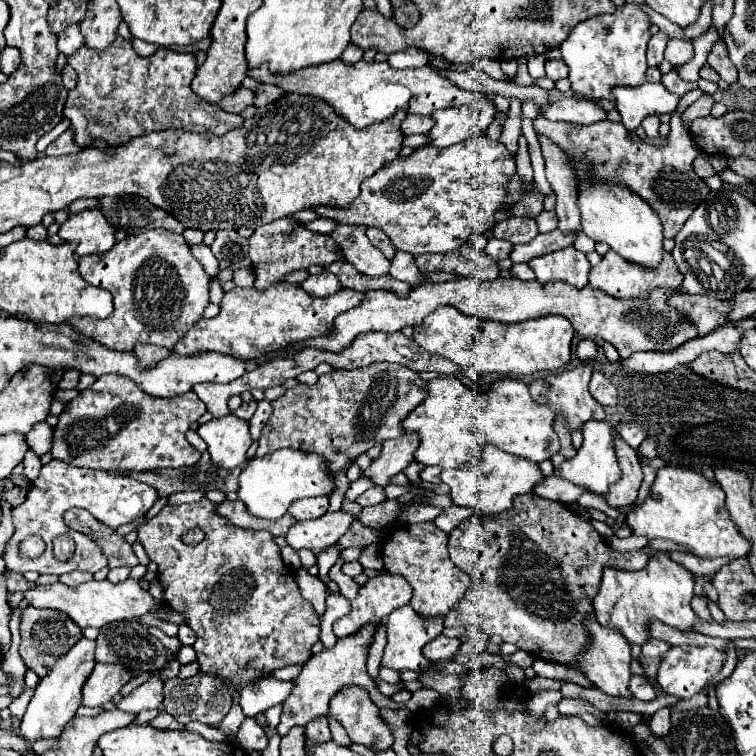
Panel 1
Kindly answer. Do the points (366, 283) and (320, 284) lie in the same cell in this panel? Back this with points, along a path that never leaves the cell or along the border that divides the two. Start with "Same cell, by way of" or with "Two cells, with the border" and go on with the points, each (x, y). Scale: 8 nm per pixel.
Two cells, with the border (325, 270), (330, 271), (330, 273), (333, 273), (338, 278), (338, 281), (341, 283), (341, 288)

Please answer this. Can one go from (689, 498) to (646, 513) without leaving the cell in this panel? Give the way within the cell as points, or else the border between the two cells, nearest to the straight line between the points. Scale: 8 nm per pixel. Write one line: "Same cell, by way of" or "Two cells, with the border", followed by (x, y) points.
Same cell, by way of (679, 518)

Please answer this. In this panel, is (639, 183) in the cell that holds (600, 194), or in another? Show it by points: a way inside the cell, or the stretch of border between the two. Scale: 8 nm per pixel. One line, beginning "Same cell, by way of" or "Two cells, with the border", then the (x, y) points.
Two cells, with the border (580, 187), (582, 185), (598, 183), (620, 184), (628, 187), (630, 191), (634, 191), (636, 195), (642, 197), (658, 214), (663, 225), (663, 233)

